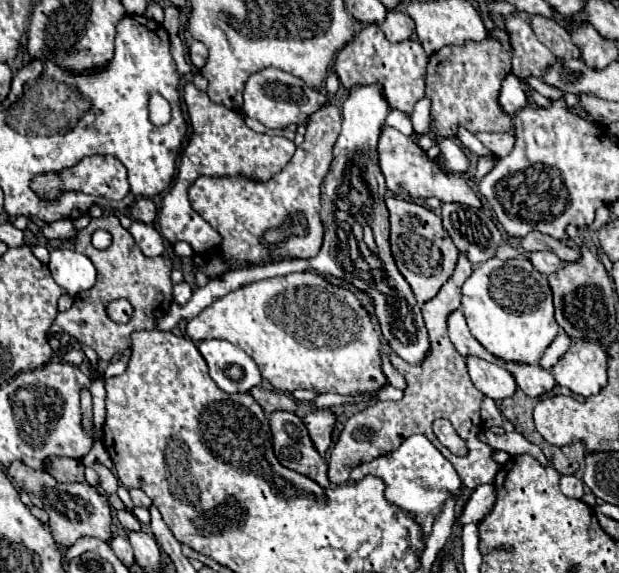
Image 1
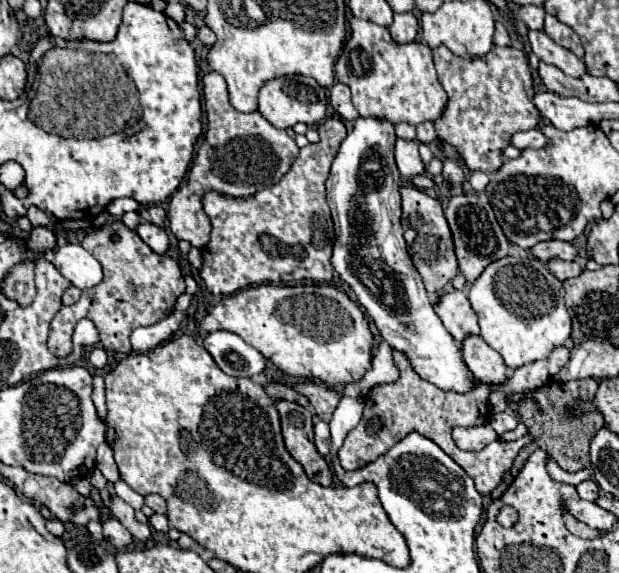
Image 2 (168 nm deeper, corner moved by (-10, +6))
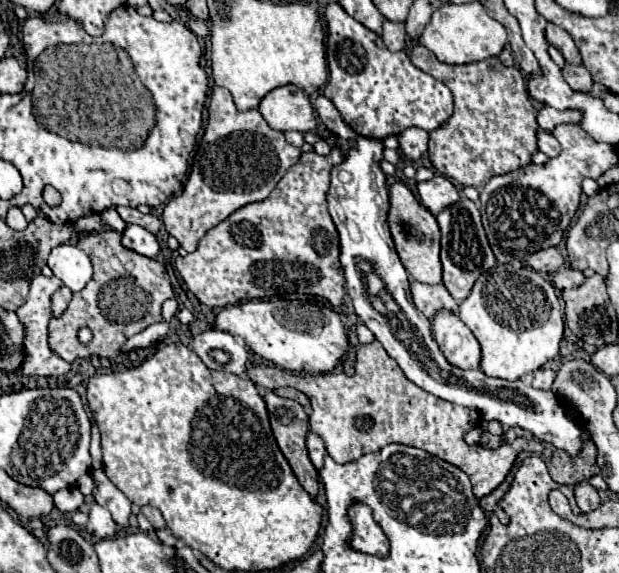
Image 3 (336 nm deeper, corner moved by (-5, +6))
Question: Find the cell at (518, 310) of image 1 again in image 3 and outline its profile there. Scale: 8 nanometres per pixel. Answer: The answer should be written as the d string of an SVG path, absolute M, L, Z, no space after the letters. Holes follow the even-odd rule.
M496 265L478 277L468 299L460 303L460 319L470 327L482 347L480 369L488 377L506 381L518 381L522 375L532 373L546 361L554 359L564 333L564 315L556 289L534 269L514 269L512 265Z

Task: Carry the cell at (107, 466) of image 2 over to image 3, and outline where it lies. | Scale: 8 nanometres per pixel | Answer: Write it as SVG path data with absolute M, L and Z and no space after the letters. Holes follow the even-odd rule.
M102 469L92 471L92 477L96 483L96 489L94 489L96 503L108 509L112 513L112 519L120 527L128 527L128 517L130 517L130 507L132 507L128 497L106 477Z

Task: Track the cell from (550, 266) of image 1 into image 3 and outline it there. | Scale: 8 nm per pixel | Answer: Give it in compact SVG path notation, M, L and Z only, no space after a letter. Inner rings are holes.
M562 267L562 269L558 269L558 271L554 273L552 283L554 283L556 289L564 291L564 289L574 289L574 287L582 285L584 279L586 279L586 277L584 277L582 271L576 271L576 269L570 269L570 267Z

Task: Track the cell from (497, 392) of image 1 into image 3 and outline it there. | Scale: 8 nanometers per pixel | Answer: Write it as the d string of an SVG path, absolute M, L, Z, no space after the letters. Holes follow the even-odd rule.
M446 309L438 311L430 319L430 331L448 363L460 369L480 367L480 345L456 313Z

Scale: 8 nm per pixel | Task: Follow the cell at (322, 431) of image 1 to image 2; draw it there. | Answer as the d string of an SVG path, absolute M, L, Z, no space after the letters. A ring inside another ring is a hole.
M321 419L315 421L315 447L321 455L327 455L331 451L331 433L329 433L329 425Z

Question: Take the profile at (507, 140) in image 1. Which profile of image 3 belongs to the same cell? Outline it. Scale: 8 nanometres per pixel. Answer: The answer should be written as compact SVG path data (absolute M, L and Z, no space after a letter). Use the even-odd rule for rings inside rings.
M538 131L538 147L540 147L540 151L546 153L548 157L556 157L556 155L562 151L560 143L558 143L558 141L554 139L554 135L548 133L548 131Z

